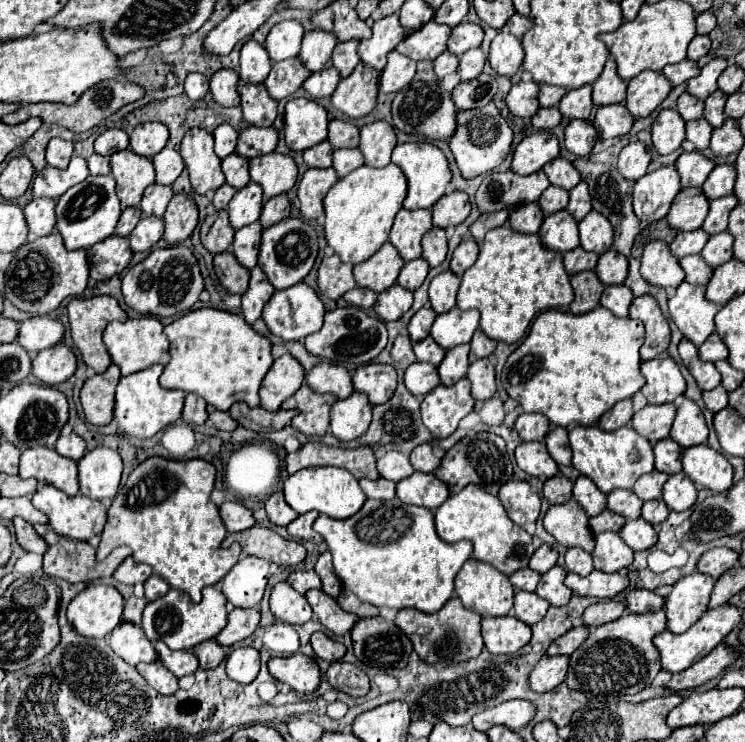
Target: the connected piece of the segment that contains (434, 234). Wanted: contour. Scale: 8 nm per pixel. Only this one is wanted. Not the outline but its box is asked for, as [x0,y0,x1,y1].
[423,228,447,268]

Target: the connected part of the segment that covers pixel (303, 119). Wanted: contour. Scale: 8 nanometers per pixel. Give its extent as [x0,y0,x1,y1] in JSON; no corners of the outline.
[285,98,327,150]

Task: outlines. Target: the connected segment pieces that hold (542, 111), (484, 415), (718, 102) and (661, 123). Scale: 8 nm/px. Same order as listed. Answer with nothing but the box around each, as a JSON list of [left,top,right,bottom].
[[531,108,561,130],[475,398,505,426],[703,90,727,128],[651,110,685,154]]

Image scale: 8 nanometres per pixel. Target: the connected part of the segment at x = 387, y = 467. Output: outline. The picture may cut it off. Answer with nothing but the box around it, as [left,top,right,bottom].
[377,452,415,482]

